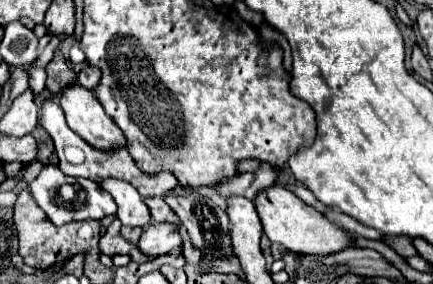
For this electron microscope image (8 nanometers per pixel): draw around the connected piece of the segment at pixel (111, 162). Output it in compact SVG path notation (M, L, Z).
M43 100L41 104L41 126L47 130L47 134L53 138L53 144L55 144L55 150L57 150L57 156L59 156L59 168L65 172L65 174L71 174L71 176L81 176L81 178L89 178L93 182L103 182L107 178L117 178L117 180L125 180L129 184L133 184L141 196L163 196L165 192L173 190L177 186L177 180L169 174L169 172L161 172L157 176L147 176L143 174L135 164L133 164L133 158L129 156L127 148L113 148L113 150L99 150L99 148L93 148L91 144L87 144L85 140L81 140L69 126L67 126L67 120L59 108L57 102L53 100Z

